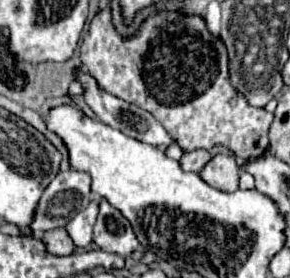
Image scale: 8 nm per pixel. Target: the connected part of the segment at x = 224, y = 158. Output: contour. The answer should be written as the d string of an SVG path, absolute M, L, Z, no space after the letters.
M215 155L199 175L219 191L233 193L239 189L239 167L231 155Z

